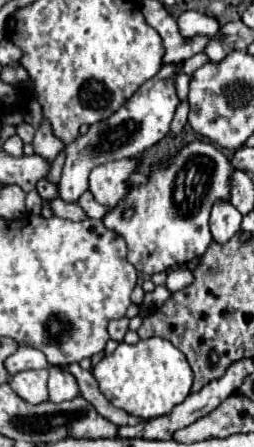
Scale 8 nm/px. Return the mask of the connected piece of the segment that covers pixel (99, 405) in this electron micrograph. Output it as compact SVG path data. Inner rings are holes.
M77 363L63 365L61 369L67 371L67 373L71 373L71 375L75 377L75 381L77 381L77 385L79 385L79 395L83 395L83 399L87 399L87 401L97 409L97 413L103 415L105 419L113 421L113 423L119 425L119 427L121 427L121 425L135 425L135 423L139 423L139 421L143 421L143 419L137 419L137 417L133 417L133 415L129 415L129 413L113 407L113 405L103 397L103 393L99 391L97 381L95 381L95 377L91 375L91 371L81 369Z

